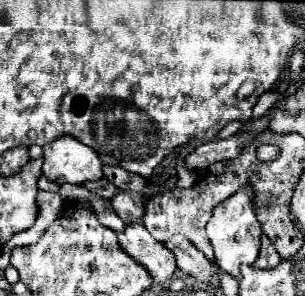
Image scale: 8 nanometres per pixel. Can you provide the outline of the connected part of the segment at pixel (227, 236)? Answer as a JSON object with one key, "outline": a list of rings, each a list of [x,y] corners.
{"outline":[[[244,186],[242,190],[238,190],[234,196],[230,196],[224,204],[214,208],[214,214],[206,226],[208,232],[208,240],[214,248],[216,254],[216,264],[220,270],[224,270],[226,274],[230,274],[232,278],[242,278],[240,276],[240,266],[248,264],[252,266],[254,260],[258,258],[258,250],[260,250],[260,224],[256,220],[256,212],[252,206],[252,198],[250,198],[250,186]]]}

